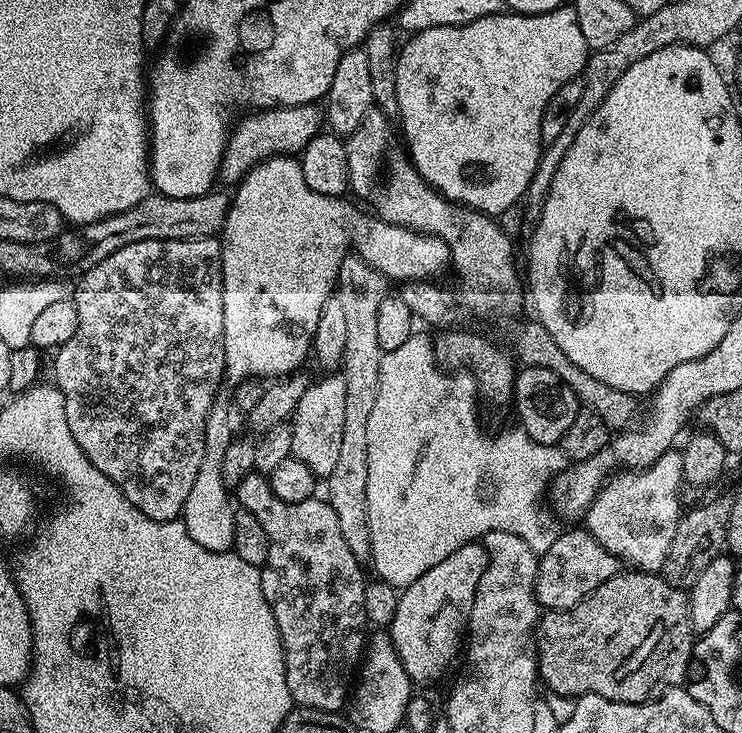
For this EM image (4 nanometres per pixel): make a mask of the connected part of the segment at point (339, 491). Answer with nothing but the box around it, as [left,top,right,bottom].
[326,254,390,564]

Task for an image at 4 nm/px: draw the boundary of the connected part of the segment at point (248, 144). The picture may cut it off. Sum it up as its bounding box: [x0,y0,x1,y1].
[219,104,322,182]

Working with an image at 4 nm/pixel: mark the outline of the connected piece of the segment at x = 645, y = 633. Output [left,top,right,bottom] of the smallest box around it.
[534,570,694,704]

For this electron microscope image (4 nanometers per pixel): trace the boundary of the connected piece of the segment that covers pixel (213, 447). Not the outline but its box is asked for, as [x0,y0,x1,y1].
[182,402,237,552]

